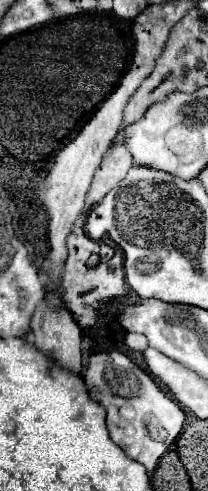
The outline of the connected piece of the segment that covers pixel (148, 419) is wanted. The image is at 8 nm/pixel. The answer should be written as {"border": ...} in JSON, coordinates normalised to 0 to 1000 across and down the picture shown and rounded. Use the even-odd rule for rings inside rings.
{"border":[[[587,717],[442,721],[394,770],[433,811],[510,835],[510,868],[529,892],[606,921],[606,929],[692,945],[712,965],[731,965],[769,929],[817,912],[875,876],[894,851],[875,831]]]}

